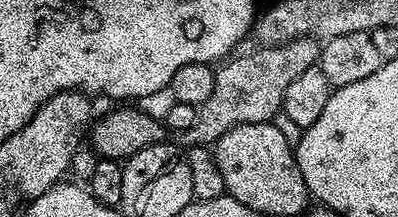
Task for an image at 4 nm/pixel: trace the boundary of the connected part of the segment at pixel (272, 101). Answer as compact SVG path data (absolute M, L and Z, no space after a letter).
M311 37L279 43L275 47L260 46L255 50L259 51L252 55L236 54L228 58L218 68L220 71L214 72L211 92L208 99L197 107L195 124L178 132L177 143L180 148L214 144L215 140L237 125L272 122L276 118L274 115L282 112L285 89L289 89L290 83L296 77L301 77L305 69L317 63L317 43Z

